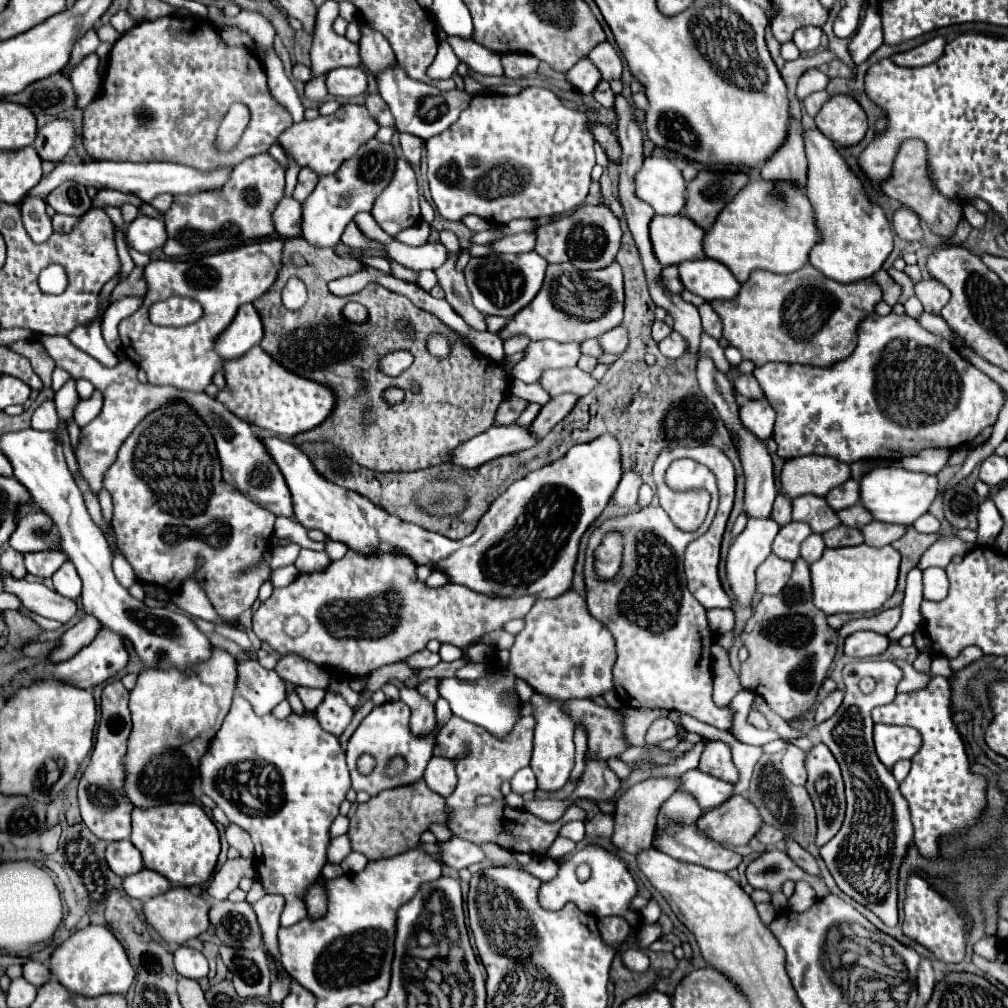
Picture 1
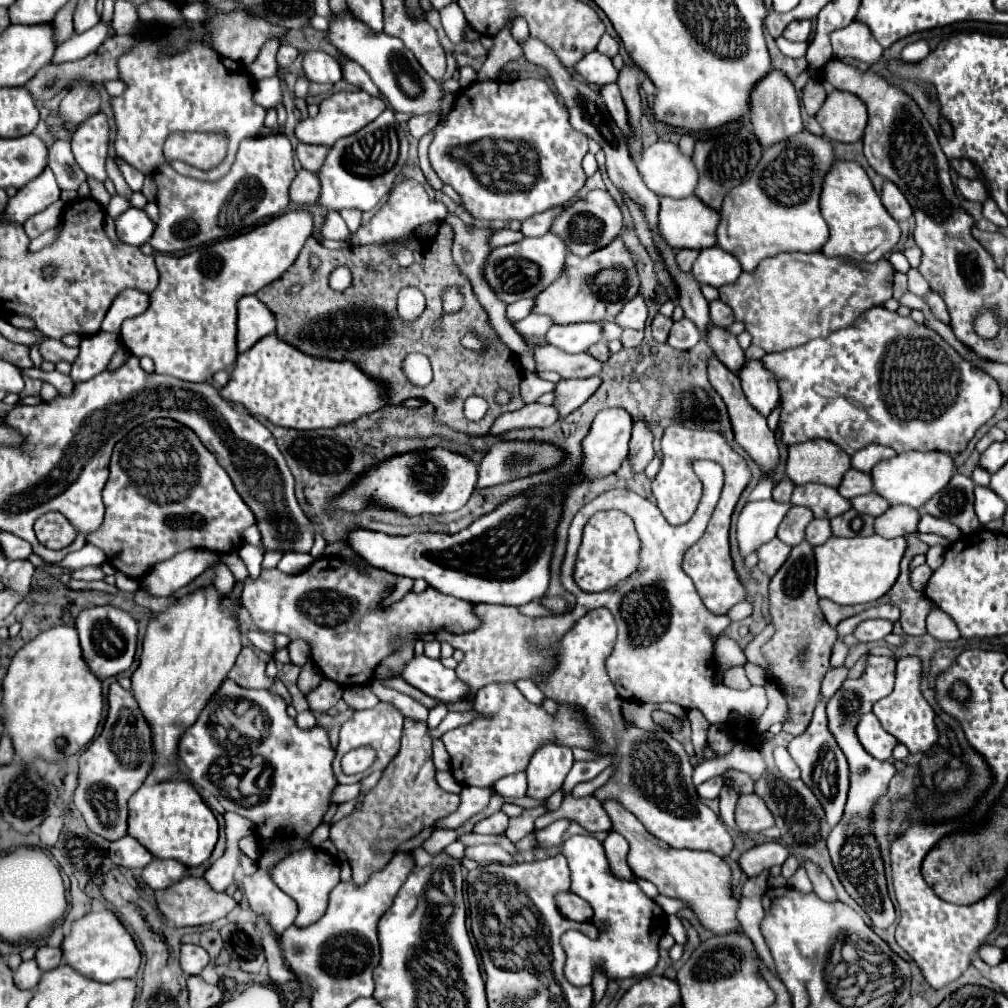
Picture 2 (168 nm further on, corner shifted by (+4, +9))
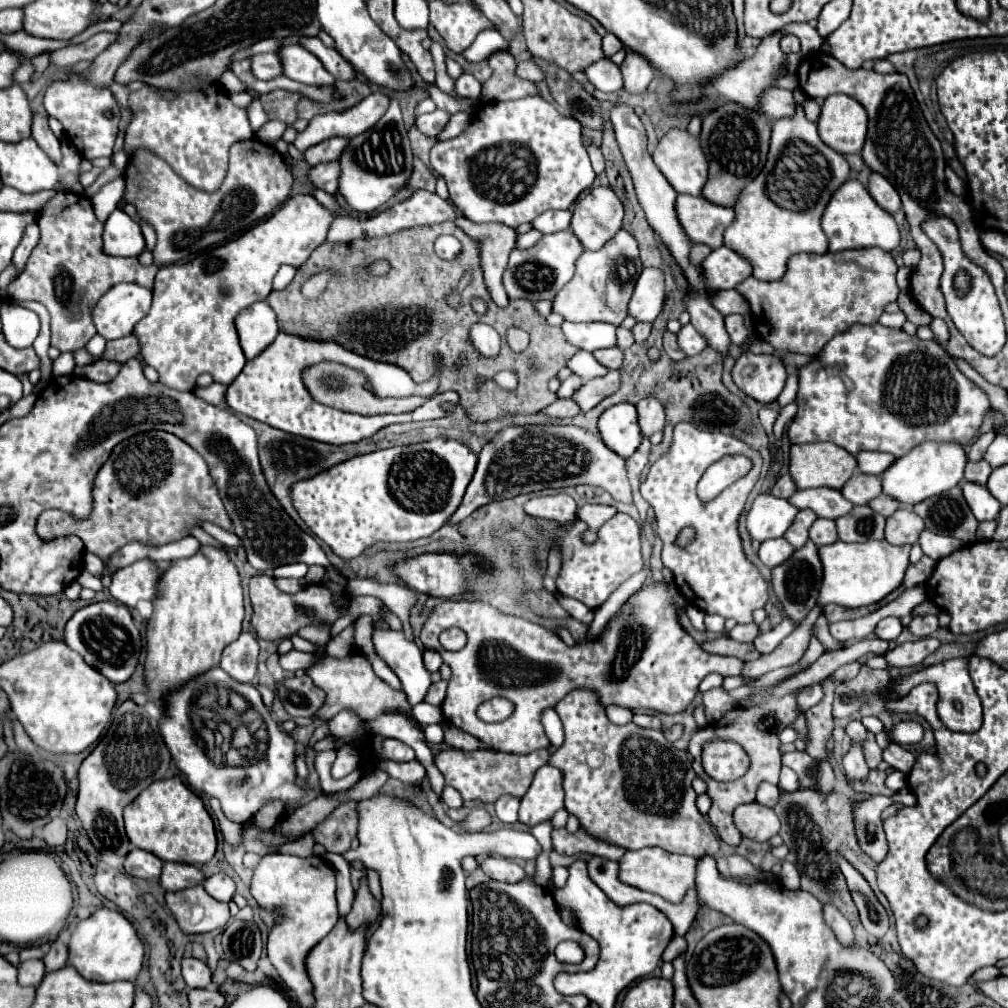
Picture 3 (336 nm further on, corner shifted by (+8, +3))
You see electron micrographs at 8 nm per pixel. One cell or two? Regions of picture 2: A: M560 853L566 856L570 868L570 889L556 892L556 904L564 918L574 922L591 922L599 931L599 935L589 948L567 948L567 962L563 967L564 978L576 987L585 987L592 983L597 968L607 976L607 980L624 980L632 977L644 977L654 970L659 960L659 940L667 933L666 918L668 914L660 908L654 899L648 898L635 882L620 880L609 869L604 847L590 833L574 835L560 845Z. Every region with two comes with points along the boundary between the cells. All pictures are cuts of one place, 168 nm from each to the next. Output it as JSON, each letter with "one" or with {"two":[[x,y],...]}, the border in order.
{"A":{"two":[[570,888],[574,893],[582,897],[593,910],[591,921]]}}

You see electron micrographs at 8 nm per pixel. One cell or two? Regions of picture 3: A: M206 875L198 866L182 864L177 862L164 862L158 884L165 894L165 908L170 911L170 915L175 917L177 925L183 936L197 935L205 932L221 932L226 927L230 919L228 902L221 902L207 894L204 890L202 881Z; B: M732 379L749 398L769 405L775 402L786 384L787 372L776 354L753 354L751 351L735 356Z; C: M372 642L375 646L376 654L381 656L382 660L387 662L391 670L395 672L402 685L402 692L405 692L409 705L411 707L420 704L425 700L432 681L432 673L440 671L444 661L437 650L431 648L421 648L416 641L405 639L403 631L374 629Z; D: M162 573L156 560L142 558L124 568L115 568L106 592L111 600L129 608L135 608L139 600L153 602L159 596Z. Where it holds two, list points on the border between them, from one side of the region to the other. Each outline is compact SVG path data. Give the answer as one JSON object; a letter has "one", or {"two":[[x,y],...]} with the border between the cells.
{"A":{"two":[[200,884],[183,889],[167,892]]},"B":"one","C":{"two":[[422,648],[421,659],[424,665],[432,672]]},"D":"one"}

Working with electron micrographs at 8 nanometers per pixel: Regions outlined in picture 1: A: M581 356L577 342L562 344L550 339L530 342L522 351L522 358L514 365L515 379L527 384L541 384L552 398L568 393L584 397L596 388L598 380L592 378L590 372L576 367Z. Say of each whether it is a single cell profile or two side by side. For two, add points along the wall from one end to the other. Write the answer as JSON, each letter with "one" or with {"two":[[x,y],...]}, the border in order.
{"A":{"two":[[575,367],[546,369],[541,374],[539,382]]}}

